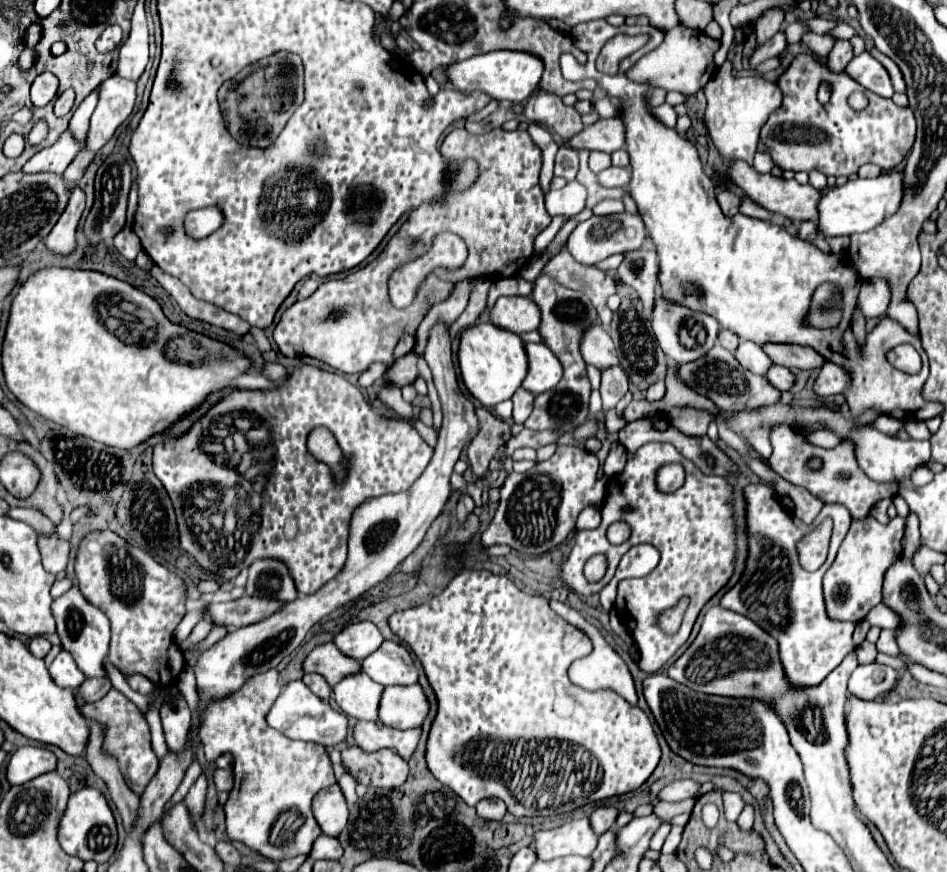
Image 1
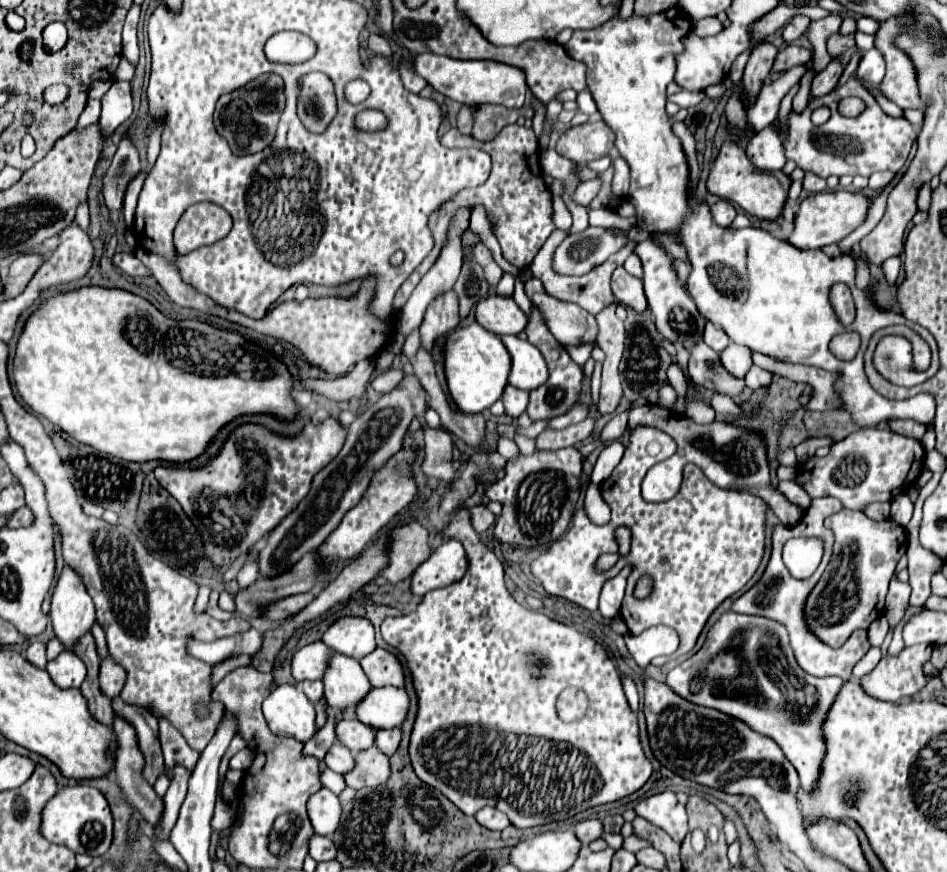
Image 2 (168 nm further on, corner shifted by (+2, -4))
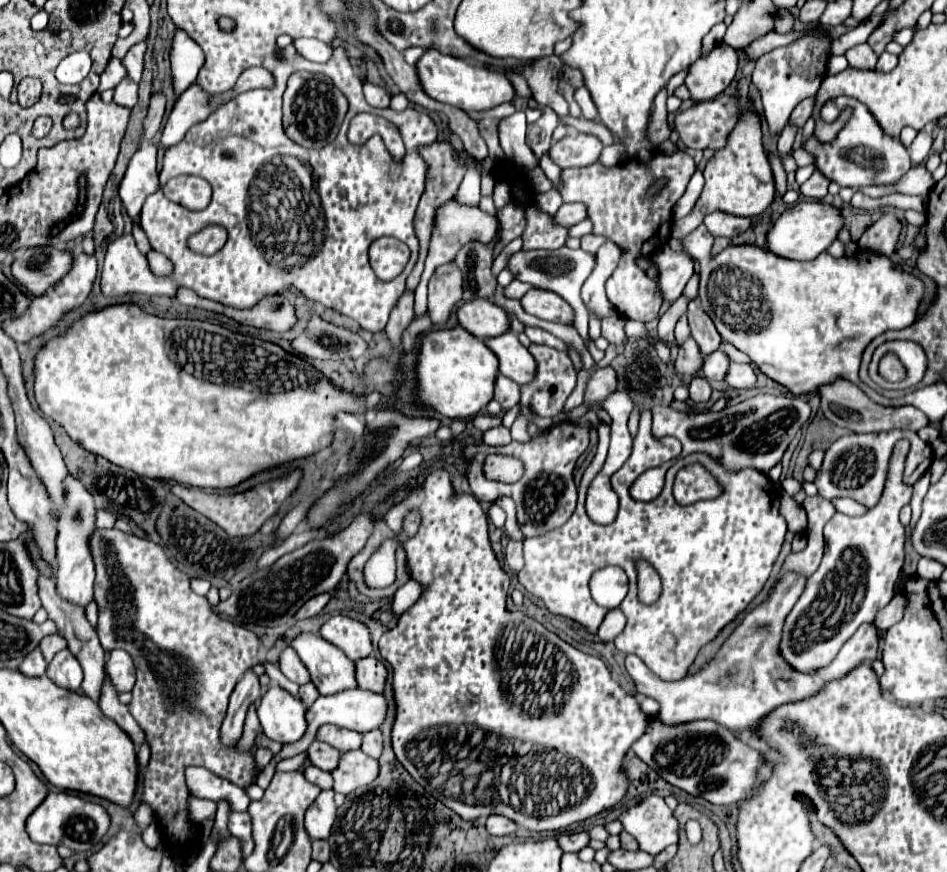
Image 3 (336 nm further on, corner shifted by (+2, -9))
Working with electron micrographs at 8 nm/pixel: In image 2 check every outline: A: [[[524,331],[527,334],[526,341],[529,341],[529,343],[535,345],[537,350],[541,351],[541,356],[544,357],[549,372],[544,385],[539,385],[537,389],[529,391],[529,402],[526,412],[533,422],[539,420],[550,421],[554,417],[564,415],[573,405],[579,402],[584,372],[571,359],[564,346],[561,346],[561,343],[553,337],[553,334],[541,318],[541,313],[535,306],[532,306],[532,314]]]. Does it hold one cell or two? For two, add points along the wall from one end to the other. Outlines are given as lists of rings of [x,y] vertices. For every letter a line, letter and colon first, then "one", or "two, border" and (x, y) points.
A: one

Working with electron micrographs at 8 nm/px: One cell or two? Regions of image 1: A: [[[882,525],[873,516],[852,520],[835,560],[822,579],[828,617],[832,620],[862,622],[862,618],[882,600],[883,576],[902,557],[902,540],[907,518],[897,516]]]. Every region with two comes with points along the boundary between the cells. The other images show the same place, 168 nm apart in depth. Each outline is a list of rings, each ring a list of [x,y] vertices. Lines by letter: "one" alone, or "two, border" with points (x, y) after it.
A: one

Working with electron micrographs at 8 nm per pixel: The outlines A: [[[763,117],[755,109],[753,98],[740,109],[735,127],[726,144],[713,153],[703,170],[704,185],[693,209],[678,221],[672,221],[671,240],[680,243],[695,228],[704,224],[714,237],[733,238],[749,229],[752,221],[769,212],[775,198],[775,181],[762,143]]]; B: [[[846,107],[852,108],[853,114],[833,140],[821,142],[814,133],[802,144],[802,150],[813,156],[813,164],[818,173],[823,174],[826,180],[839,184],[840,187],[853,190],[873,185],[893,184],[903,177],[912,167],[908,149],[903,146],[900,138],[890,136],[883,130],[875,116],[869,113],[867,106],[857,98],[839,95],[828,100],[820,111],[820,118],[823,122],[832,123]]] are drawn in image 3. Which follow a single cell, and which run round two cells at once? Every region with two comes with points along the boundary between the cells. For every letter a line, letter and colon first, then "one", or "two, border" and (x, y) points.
A: two, border (752, 220), (749, 217), (733, 215), (717, 209), (709, 213), (702, 222)
B: one

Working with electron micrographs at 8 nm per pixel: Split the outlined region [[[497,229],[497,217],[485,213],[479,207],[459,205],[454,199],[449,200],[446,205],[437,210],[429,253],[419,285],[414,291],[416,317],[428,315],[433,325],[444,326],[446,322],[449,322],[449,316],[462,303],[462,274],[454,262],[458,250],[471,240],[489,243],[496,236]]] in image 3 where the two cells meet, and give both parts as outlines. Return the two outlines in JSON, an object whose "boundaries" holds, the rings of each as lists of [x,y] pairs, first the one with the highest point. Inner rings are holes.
{"boundaries":[[[[449,200],[446,205],[437,210],[433,235],[429,245],[429,253],[424,263],[424,270],[414,291],[414,314],[416,317],[428,315],[428,285],[431,277],[439,266],[454,261],[458,250],[466,242],[478,240],[481,243],[489,243],[495,236],[498,229],[497,217],[485,213],[479,207],[462,206],[456,200]]],[[[454,261],[436,268],[428,285],[428,316],[433,325],[444,326],[462,303],[462,274]]]]}

